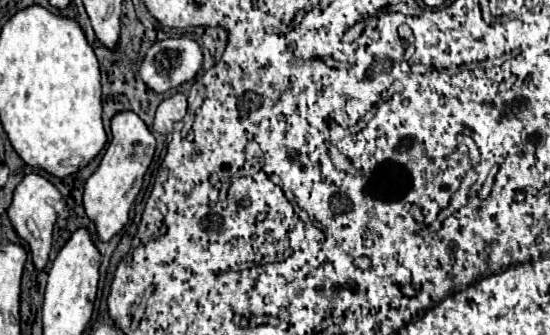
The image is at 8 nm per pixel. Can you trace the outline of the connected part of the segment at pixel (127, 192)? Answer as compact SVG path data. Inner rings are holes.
M118 112L112 116L112 142L96 168L84 184L84 208L88 218L96 224L102 242L108 242L128 222L130 206L142 188L144 174L152 162L156 140L136 112Z

